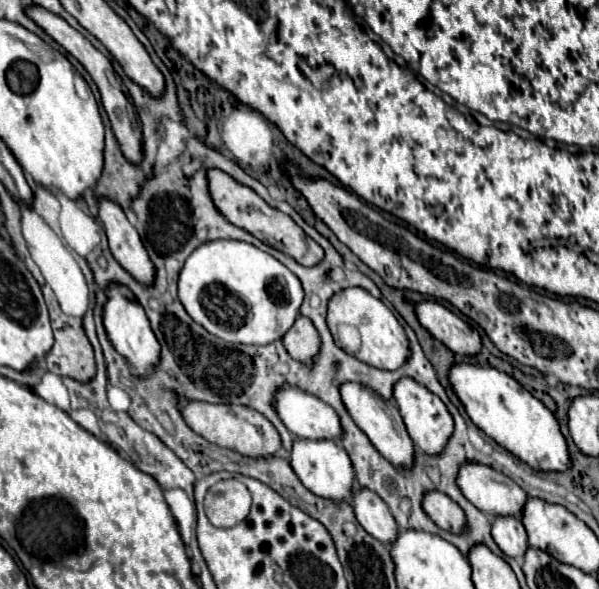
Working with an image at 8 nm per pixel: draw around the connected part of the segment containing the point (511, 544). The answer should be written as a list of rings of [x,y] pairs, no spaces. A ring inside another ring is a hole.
[[[495,516],[491,524],[491,536],[507,556],[517,558],[527,550],[525,528],[515,516]]]

